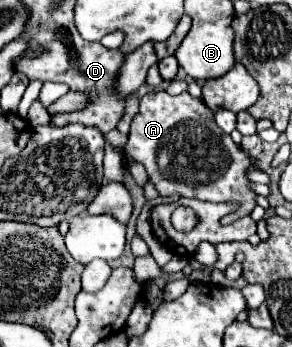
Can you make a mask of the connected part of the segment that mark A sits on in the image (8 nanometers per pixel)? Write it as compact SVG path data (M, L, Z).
M154 91L144 95L140 111L132 119L124 151L146 167L148 179L158 189L160 197L180 195L206 201L240 201L240 209L223 217L222 225L250 215L258 205L258 195L250 187L252 181L248 177L256 159L236 145L230 135L220 133L214 113L202 99L194 99L190 93L172 97L166 91Z

